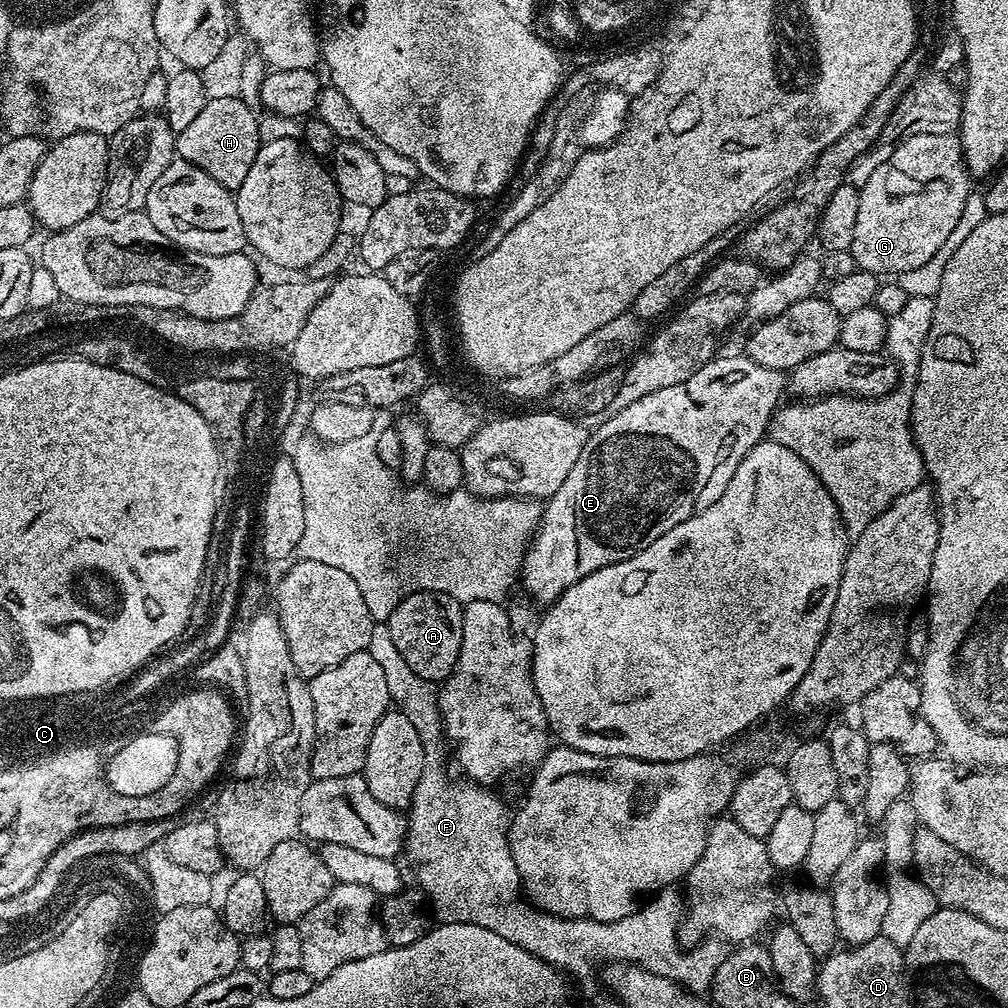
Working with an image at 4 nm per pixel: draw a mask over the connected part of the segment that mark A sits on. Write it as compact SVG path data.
M411 592L386 621L388 636L413 676L429 682L442 682L454 670L462 650L462 614L459 600L441 592Z

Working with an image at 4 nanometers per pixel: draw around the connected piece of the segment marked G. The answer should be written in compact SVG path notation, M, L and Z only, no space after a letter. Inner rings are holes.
M918 134L914 138L906 138L904 143L896 147L894 154L890 154L890 158L886 158L886 162L882 162L874 174L870 174L870 182L860 189L858 222L854 225L854 242L850 249L857 269L888 278L914 270L914 266L922 266L922 262L934 258L942 242L946 242L958 223L962 206L966 206L966 198L974 188L971 182L969 170L964 165L959 135Z

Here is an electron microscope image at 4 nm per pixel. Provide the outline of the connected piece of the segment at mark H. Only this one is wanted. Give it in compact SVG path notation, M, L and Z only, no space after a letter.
M240 97L209 99L195 122L190 122L190 126L177 135L176 156L210 174L210 178L223 188L240 188L242 182L246 182L246 174L250 174L250 166L254 166L254 158L262 143L260 124L252 112L253 105Z

